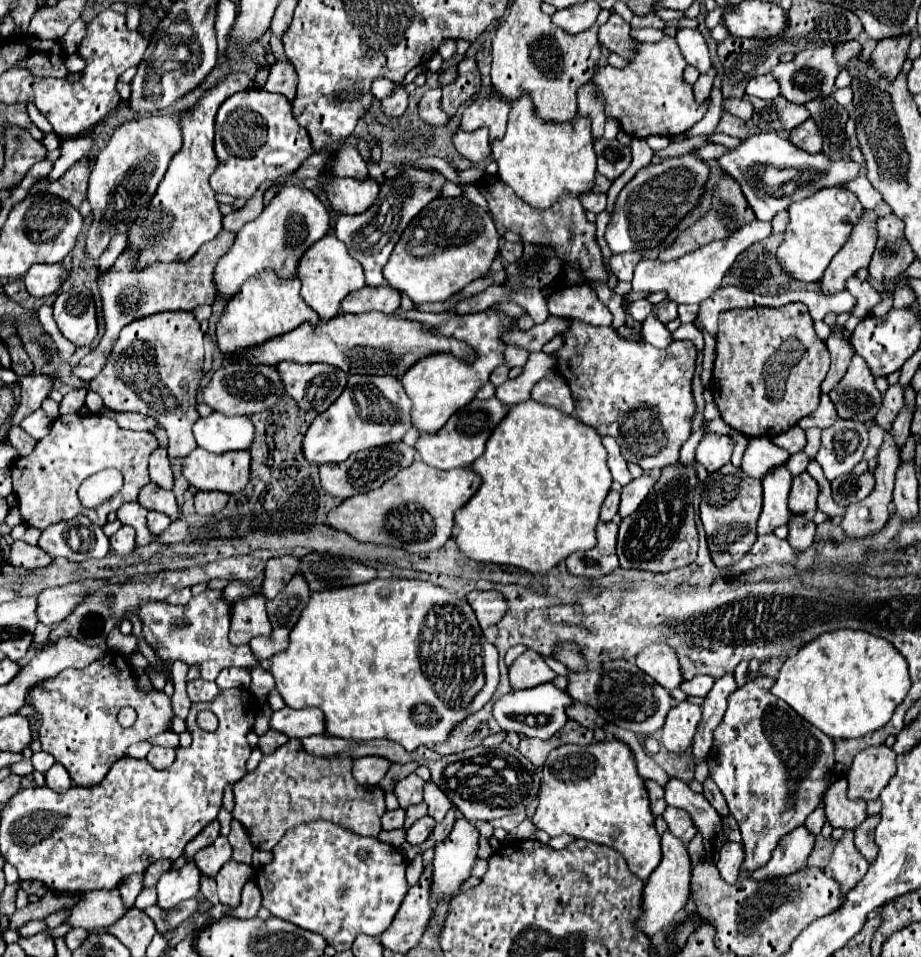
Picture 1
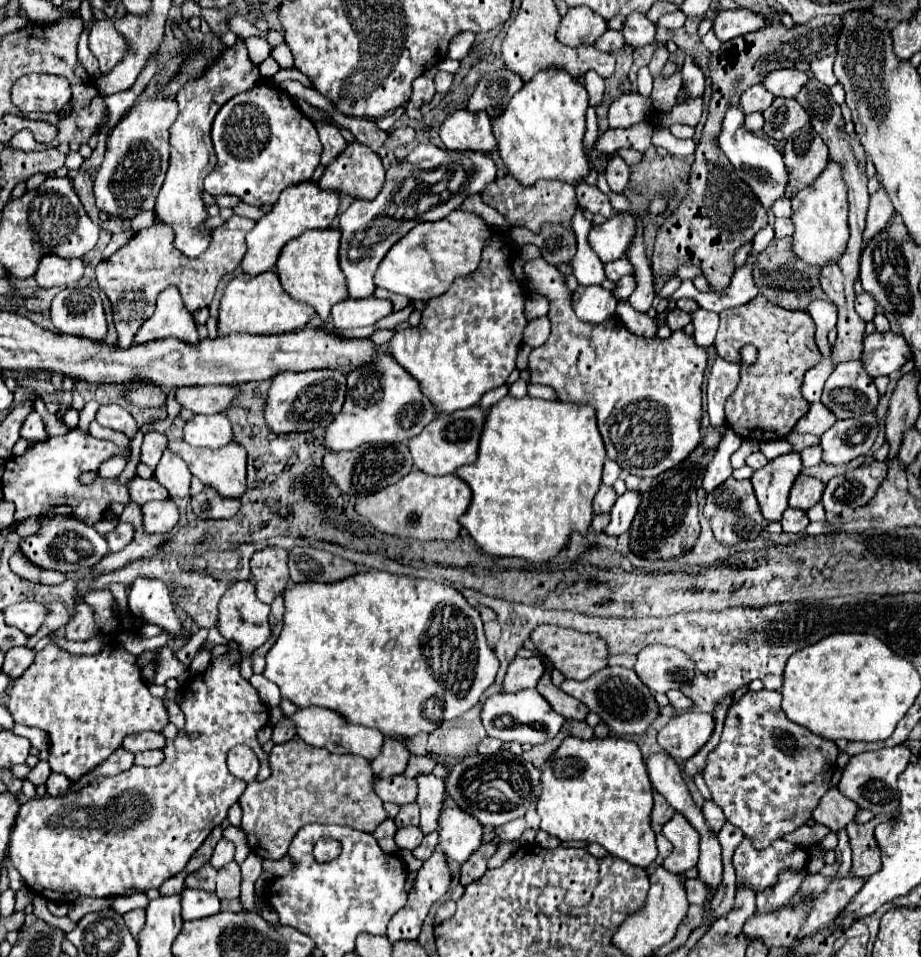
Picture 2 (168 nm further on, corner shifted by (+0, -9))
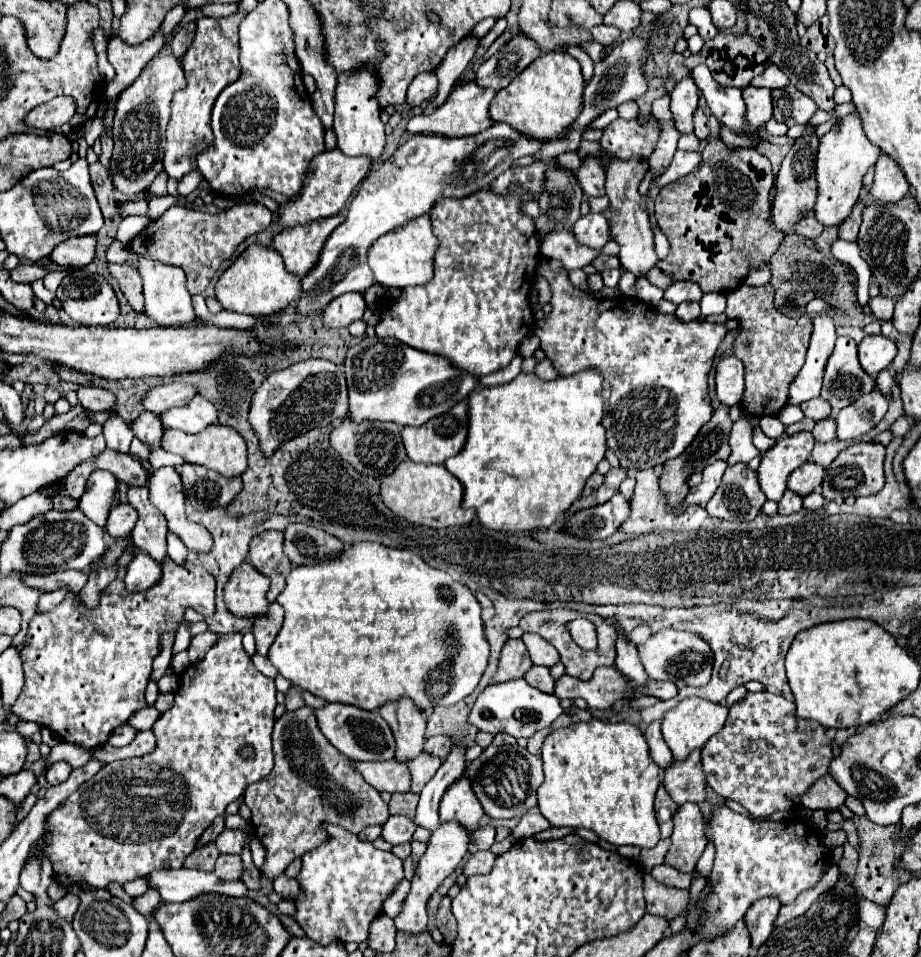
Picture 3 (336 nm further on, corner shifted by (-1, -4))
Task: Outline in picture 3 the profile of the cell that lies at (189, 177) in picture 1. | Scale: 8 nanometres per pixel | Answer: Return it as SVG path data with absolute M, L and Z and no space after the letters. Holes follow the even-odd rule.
M199 18L195 40L191 42L181 64L187 78L187 88L177 92L171 100L171 118L167 126L165 146L165 174L177 182L197 168L197 156L211 146L211 108L221 90L241 76L237 26L219 26L219 20Z

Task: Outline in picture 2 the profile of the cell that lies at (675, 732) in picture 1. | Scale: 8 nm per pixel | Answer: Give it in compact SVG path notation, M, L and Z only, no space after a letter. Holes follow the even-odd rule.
M688 711L672 717L658 733L660 747L674 759L686 761L696 755L714 731L714 715Z

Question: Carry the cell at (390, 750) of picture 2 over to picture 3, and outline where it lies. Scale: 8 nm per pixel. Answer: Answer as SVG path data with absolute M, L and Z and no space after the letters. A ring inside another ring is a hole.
M399 700L399 704L381 708L379 714L387 720L395 736L395 760L409 762L417 758L425 742L425 718L415 704L411 704L411 700Z

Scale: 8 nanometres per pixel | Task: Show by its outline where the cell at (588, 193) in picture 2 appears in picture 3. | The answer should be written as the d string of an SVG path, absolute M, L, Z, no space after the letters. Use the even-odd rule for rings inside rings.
M587 156L583 160L583 166L577 170L577 180L587 198L605 196L605 170L597 158Z

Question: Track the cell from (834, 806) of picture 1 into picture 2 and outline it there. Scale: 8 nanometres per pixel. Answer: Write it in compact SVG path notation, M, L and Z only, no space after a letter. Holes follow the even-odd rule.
M830 787L824 793L818 807L814 809L812 817L816 823L822 823L832 831L838 831L838 829L844 829L850 821L854 821L856 811L858 811L858 805L854 805L854 801L844 797L836 787Z

